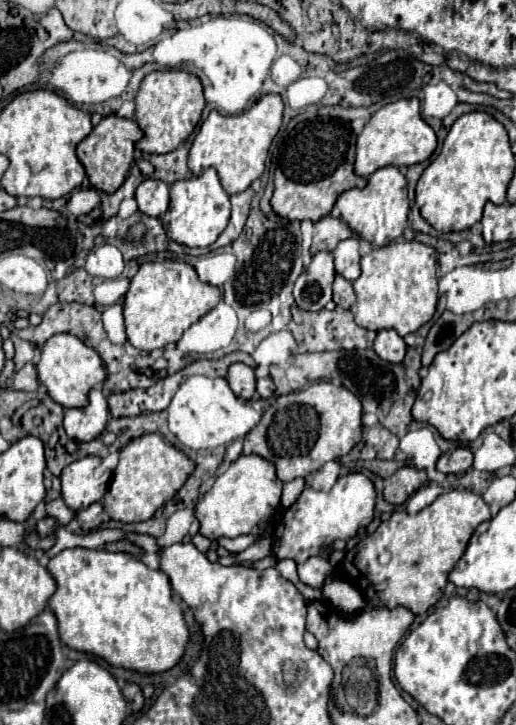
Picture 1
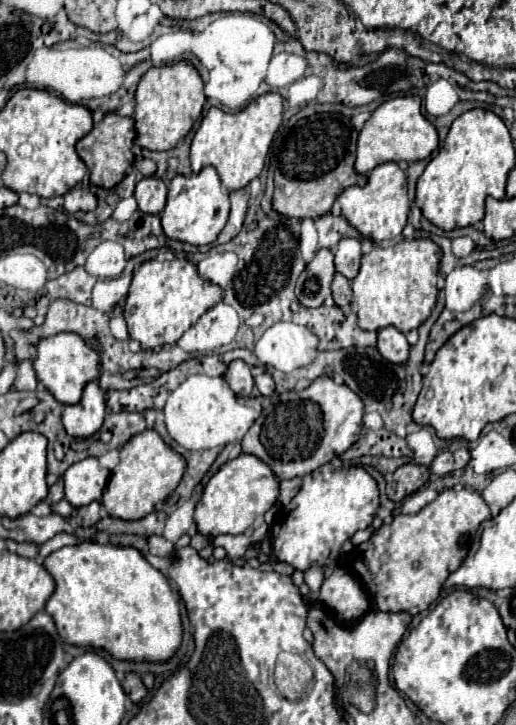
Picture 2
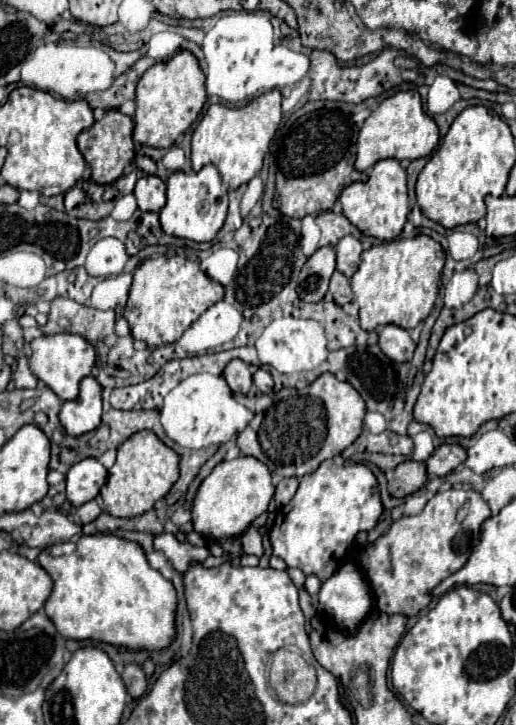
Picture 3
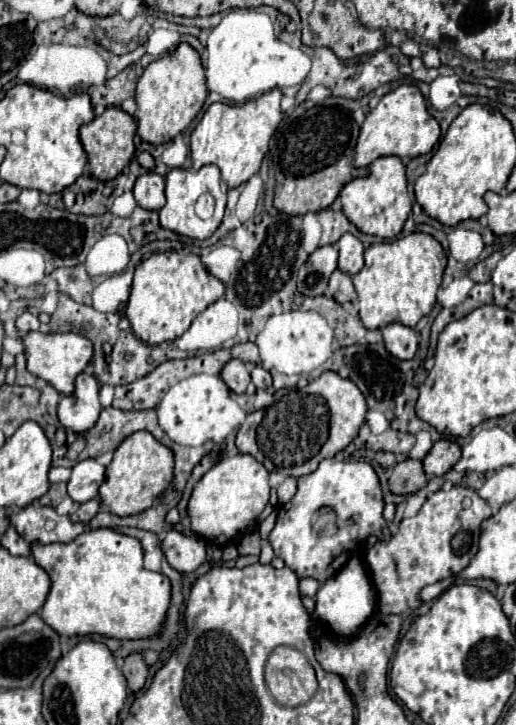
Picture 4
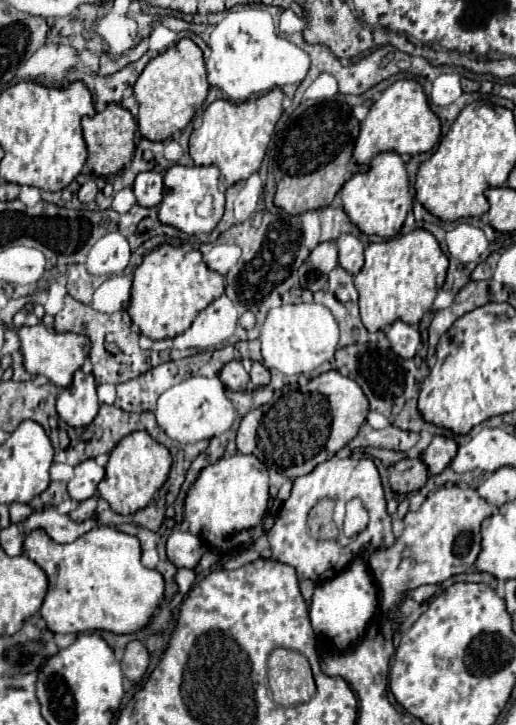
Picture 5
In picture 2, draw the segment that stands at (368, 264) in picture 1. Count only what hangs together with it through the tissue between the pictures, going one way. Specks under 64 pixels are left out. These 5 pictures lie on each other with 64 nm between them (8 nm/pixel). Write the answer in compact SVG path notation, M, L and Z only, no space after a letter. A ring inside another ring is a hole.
M430 238L376 244L372 252L362 256L360 272L352 280L354 300L358 302L358 326L362 330L396 326L404 334L418 328L436 304L440 260L442 250Z

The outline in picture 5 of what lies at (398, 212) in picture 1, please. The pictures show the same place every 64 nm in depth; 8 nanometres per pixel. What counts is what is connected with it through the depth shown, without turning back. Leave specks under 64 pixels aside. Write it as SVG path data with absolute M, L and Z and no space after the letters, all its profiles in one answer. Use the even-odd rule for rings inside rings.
M398 152L376 154L370 162L370 170L354 174L342 186L340 196L344 212L364 234L376 234L382 238L396 236L406 220L406 214L412 208L412 196L410 196L410 184L404 160L400 158Z

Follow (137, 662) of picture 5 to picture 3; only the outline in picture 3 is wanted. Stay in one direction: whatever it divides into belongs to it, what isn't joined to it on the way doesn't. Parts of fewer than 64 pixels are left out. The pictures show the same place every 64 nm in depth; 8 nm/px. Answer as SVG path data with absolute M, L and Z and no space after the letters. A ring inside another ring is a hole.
M128 664L128 666L124 666L122 678L124 678L124 684L126 684L128 692L132 694L132 698L140 698L140 696L146 692L146 688L148 688L146 674L144 674L142 666L138 666L138 664Z

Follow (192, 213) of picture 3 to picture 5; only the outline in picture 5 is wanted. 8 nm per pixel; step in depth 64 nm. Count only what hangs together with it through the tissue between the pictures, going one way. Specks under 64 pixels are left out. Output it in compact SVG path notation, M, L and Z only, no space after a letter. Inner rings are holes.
M174 164L172 168L166 170L164 174L164 192L162 192L162 202L158 210L158 218L164 224L170 224L186 234L202 234L202 232L212 232L216 224L222 218L224 212L224 192L218 186L218 176L220 170L216 166L180 166ZM204 196L212 197L212 213L207 216L199 216L196 213L198 204L202 202Z

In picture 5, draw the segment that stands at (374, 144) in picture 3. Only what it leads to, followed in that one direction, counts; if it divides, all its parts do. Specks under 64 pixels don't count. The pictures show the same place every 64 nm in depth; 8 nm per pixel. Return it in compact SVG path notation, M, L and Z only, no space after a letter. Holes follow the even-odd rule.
M402 78L390 84L382 96L372 104L368 116L360 124L360 136L354 146L354 160L358 164L368 164L378 152L398 152L398 154L420 154L434 148L440 138L440 120L432 112L424 88L420 82Z

